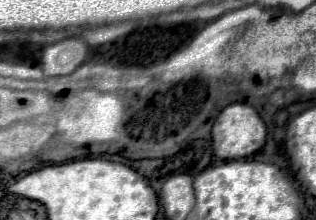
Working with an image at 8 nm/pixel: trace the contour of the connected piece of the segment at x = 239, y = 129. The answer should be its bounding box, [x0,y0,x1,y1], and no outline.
[212,103,266,159]

